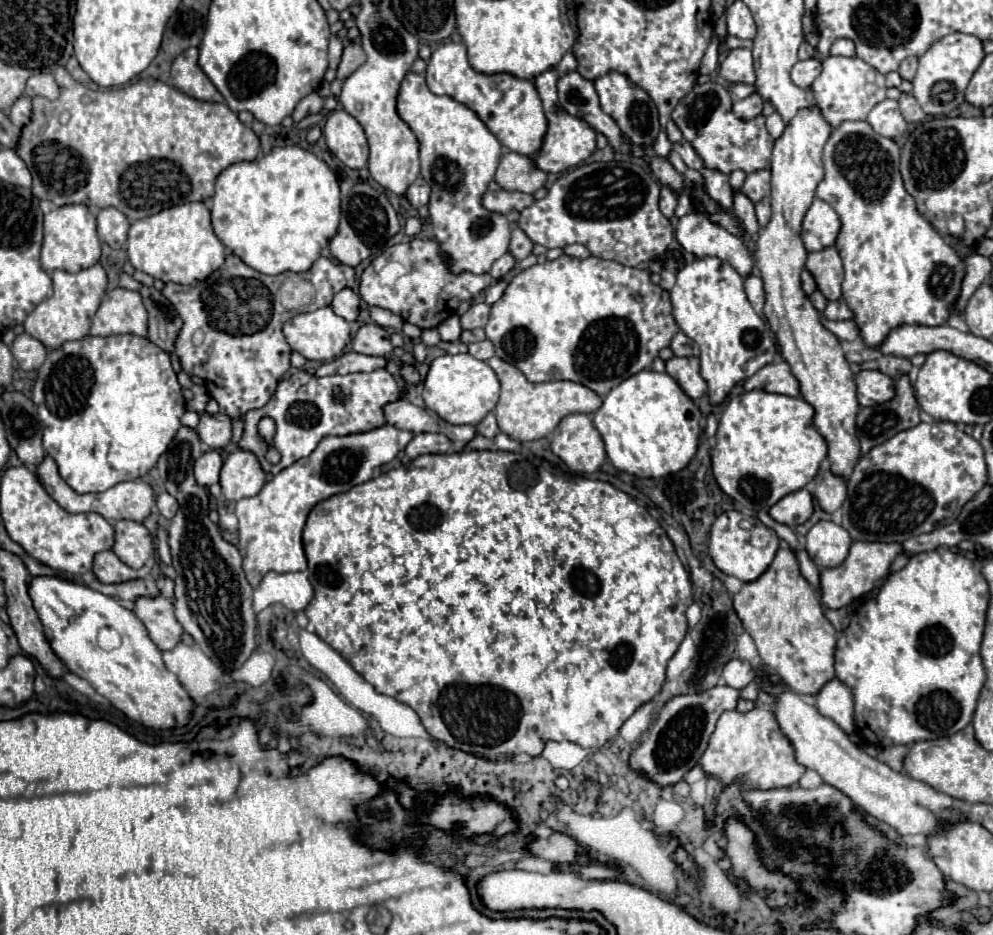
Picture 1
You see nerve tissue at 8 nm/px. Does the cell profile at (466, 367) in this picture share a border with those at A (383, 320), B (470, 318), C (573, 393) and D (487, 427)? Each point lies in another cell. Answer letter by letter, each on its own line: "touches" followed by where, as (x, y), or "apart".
A: apart
B: apart
C: touches (498, 380)
D: touches (484, 417)

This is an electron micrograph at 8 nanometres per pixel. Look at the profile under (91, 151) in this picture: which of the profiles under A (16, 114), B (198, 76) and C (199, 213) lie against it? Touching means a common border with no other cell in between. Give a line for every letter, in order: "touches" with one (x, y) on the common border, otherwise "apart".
A: touches (31, 113)
B: touches (194, 97)
C: touches (170, 207)

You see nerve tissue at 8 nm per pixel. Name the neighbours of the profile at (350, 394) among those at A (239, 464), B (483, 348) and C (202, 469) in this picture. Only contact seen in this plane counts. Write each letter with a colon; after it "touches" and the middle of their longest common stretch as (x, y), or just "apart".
A: touches (255, 455)
B: apart
C: apart

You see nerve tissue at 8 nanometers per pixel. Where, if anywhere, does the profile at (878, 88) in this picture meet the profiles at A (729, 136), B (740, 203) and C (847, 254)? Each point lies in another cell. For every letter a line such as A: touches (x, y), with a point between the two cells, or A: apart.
A: apart
B: apart
C: touches (849, 119)

